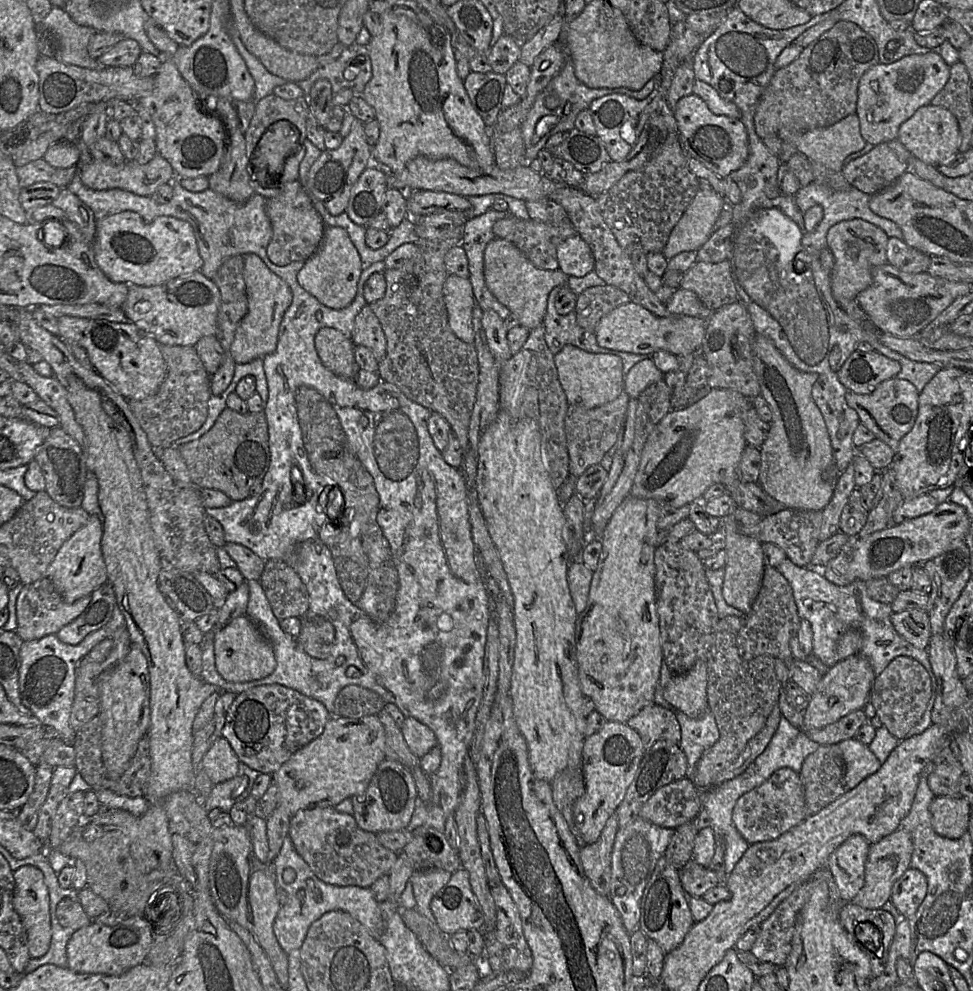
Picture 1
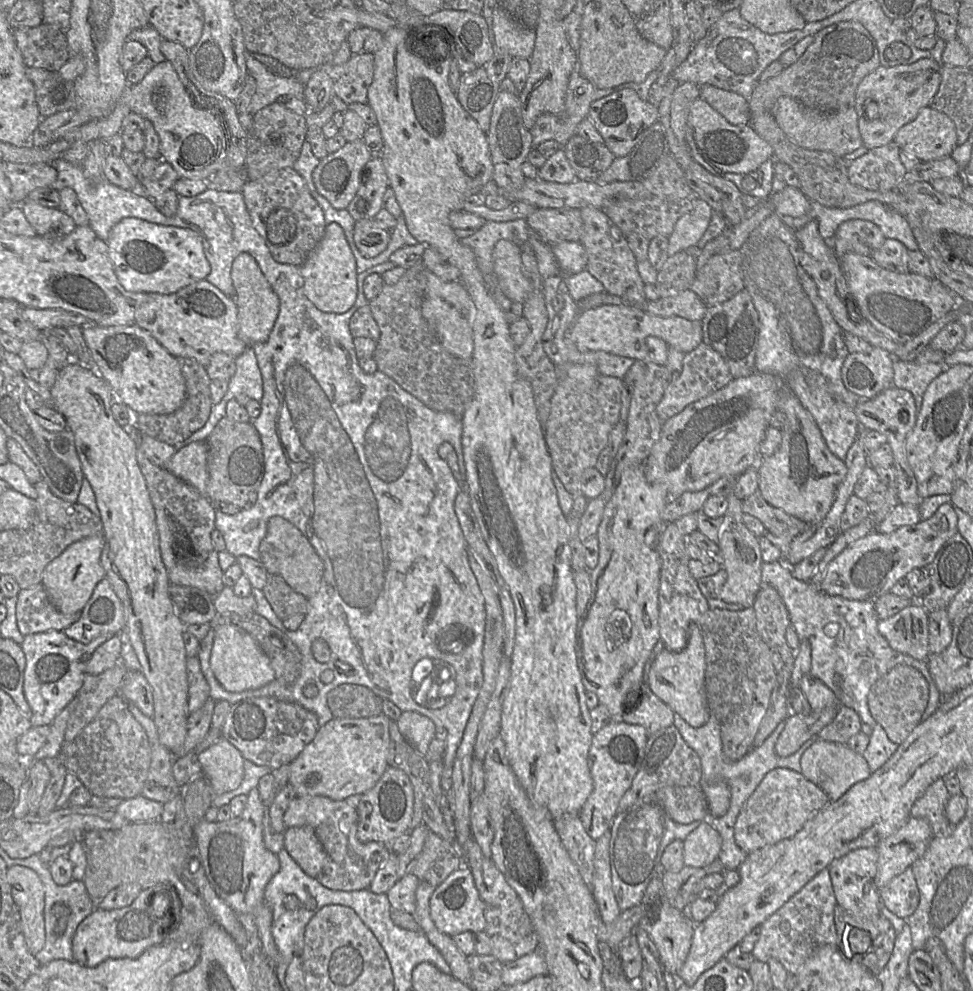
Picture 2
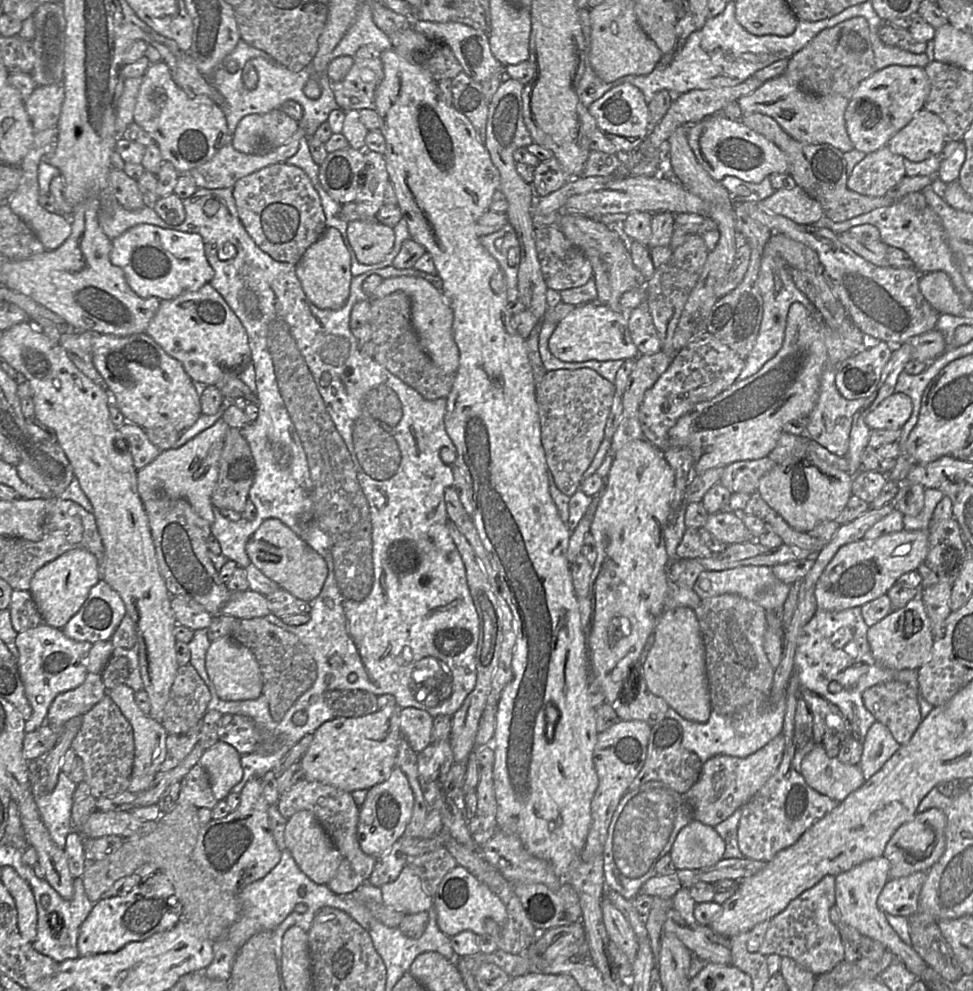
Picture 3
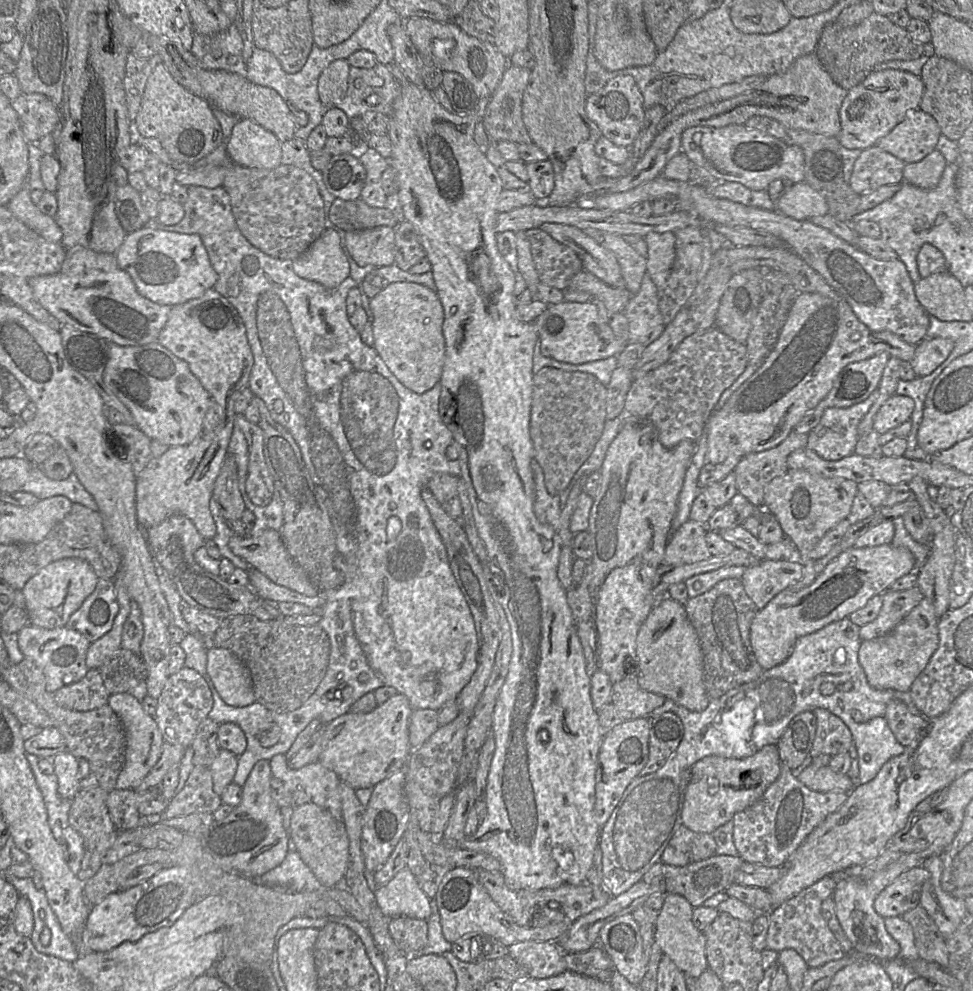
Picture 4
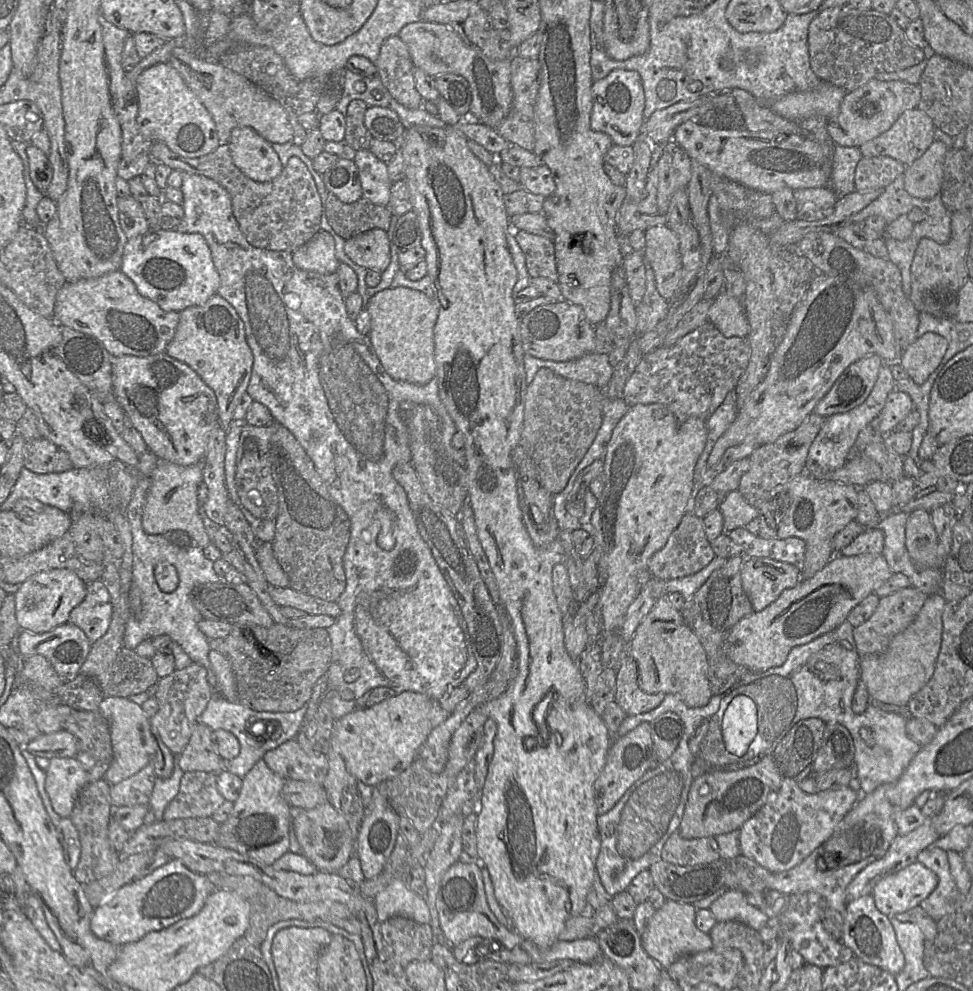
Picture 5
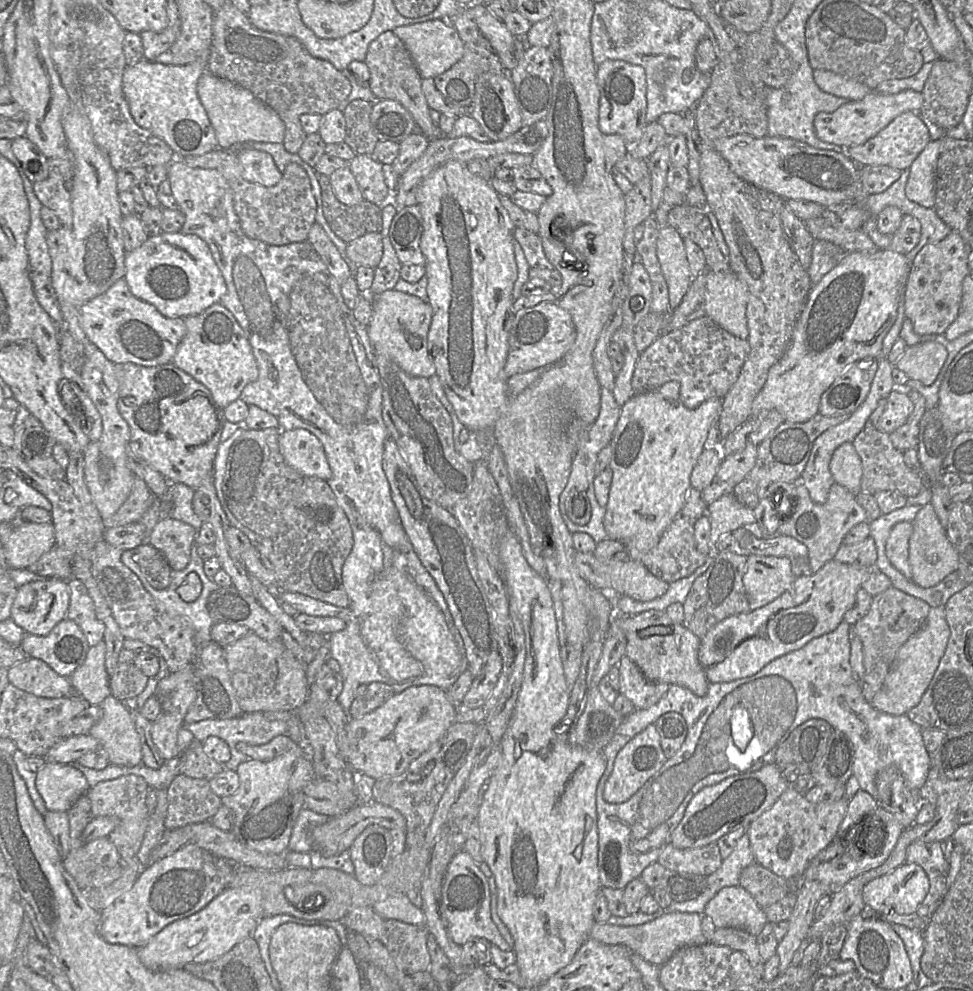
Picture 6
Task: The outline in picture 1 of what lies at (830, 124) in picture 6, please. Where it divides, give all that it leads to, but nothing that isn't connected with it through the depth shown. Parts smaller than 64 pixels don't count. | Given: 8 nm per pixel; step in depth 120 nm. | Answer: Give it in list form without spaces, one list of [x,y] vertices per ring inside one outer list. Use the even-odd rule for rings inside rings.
[[[935,51],[912,54],[892,64],[878,63],[870,67],[859,80],[855,112],[866,143],[876,146],[896,140],[901,124],[918,108],[930,104],[934,96],[945,86],[949,76],[950,66]]]

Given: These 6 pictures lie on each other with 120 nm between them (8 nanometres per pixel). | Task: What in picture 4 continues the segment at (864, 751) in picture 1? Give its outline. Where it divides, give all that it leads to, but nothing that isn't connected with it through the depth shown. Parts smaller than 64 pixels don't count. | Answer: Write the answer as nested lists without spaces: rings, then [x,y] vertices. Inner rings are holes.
[[[810,765],[801,772],[798,780],[816,792],[849,793],[855,787],[848,774],[835,773],[829,766],[816,767]]]

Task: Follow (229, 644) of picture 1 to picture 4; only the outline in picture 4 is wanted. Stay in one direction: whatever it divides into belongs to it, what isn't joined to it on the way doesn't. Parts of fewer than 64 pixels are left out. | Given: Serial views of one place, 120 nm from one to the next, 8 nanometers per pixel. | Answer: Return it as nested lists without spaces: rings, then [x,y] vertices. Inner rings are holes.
[[[209,649],[207,651],[207,673],[227,705],[245,707],[256,701],[248,668],[230,650]]]

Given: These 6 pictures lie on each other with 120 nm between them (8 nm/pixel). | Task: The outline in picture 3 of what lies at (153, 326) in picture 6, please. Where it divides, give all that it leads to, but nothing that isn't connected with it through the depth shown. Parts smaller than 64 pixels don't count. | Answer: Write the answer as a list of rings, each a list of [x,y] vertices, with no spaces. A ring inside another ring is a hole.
[[[90,196],[74,207],[72,231],[56,250],[46,250],[3,266],[5,286],[30,297],[61,316],[77,331],[126,337],[145,333],[159,309],[160,299],[141,298],[129,287],[125,273],[110,259],[112,240],[99,225],[101,201]]]

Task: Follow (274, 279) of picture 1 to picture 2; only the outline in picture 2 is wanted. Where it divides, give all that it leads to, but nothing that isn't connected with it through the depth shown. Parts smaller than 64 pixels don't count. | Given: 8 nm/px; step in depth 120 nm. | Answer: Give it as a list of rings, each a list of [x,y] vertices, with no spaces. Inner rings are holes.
[[[247,252],[240,253],[232,263],[231,278],[234,301],[238,311],[239,338],[251,347],[267,341],[279,313],[279,298],[263,275],[256,260]]]

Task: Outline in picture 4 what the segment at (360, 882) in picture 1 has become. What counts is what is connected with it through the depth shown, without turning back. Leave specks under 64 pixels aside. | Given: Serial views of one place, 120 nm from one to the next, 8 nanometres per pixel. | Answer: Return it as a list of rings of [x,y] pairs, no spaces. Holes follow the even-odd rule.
[[[285,754],[271,758],[272,777],[281,780],[292,797],[292,806],[296,808],[314,803],[328,810],[335,819],[342,821],[342,802],[337,774],[319,761],[300,769],[291,769]]]

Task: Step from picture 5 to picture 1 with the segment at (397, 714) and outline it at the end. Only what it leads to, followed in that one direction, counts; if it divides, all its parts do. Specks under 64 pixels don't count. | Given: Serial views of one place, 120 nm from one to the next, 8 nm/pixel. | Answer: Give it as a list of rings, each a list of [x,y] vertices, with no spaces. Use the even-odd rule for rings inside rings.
[[[369,715],[362,718],[331,716],[325,725],[323,733],[319,737],[296,751],[287,762],[272,774],[272,783],[276,784],[278,787],[278,806],[284,807],[291,816],[303,809],[335,807],[344,799],[362,794],[368,787],[379,764],[385,758],[385,730],[377,715]]]

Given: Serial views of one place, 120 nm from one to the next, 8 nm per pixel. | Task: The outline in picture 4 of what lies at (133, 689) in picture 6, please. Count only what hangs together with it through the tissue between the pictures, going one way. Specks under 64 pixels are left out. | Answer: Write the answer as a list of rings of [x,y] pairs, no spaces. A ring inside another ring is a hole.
[[[119,649],[99,670],[110,695],[129,692],[147,678],[142,656],[127,649]]]

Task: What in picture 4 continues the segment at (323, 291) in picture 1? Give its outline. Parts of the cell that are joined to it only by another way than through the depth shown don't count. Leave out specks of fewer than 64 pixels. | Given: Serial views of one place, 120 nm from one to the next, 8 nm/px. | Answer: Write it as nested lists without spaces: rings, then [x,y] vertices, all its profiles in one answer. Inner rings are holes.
[[[327,228],[303,254],[293,260],[293,271],[299,277],[328,289],[338,287],[350,275],[350,265],[342,251],[338,232]]]

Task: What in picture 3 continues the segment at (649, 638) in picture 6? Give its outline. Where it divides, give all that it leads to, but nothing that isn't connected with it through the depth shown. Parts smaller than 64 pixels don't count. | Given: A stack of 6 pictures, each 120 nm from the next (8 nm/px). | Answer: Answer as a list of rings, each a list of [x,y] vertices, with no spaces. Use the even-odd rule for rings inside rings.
[[[677,607],[664,610],[654,630],[654,643],[642,666],[647,688],[663,698],[669,707],[689,721],[705,723],[712,707],[705,666],[705,647],[699,622],[693,609]]]

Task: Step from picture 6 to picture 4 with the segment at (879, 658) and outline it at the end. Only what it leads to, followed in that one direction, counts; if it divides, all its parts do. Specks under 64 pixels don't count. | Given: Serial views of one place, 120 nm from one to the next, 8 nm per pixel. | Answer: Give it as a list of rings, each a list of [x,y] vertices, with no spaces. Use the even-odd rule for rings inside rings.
[[[919,586],[907,590],[892,591],[883,594],[883,604],[878,616],[870,623],[860,627],[862,641],[883,636],[892,631],[911,610],[924,598]]]

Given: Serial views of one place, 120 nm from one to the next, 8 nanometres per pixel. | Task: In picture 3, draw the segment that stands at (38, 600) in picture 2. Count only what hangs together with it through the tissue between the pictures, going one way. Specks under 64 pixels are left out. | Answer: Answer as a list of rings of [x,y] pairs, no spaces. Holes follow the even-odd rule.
[[[14,589],[11,594],[9,610],[12,626],[17,633],[35,628],[43,623],[29,590]]]

